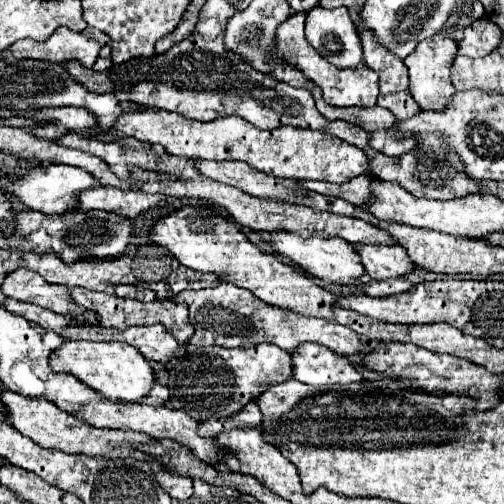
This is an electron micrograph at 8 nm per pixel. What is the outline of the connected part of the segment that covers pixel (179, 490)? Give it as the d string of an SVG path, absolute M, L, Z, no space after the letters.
M165 468L157 470L157 482L171 498L177 498L177 500L187 500L191 496L191 492L193 492L191 480L187 476L169 472Z

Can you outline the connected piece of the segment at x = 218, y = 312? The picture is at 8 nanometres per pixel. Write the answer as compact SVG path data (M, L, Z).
M221 282L205 290L183 290L173 300L189 306L189 320L195 326L195 334L191 338L193 346L253 348L257 344L269 342L285 352L295 352L305 342L317 342L349 360L353 360L363 350L363 342L355 330L331 320L307 318L291 310L271 306L253 296L249 290L239 288L231 282Z

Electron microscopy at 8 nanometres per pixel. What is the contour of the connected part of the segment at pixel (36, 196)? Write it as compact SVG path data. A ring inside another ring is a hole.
M51 164L51 166L33 168L25 178L11 184L9 192L31 210L39 210L39 212L47 212L47 214L65 214L79 206L81 192L85 192L89 188L97 188L97 186L101 186L101 182L95 180L89 172L85 172L81 168Z

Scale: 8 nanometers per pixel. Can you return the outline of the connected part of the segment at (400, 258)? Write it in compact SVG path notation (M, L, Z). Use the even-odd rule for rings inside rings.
M353 244L353 250L361 256L361 264L373 280L399 278L413 270L405 248L399 244Z

